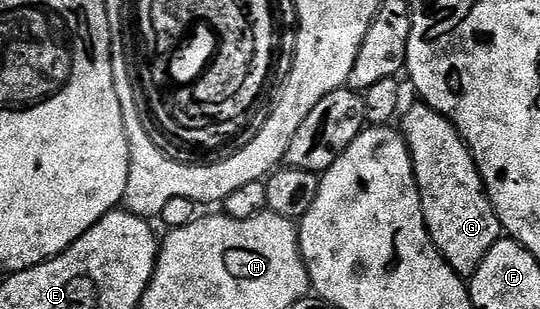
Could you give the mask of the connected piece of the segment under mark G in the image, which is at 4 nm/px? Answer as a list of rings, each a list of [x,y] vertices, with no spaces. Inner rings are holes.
[[[416,101],[416,104],[407,111],[408,108],[402,115],[402,120],[404,119],[402,134],[412,154],[414,177],[422,201],[426,229],[434,245],[450,265],[450,269],[454,269],[454,273],[462,277],[470,277],[478,269],[478,265],[482,265],[482,257],[486,257],[486,253],[490,253],[490,249],[502,237],[500,219],[496,216],[496,210],[492,208],[488,190],[484,188],[472,151],[464,144],[456,124],[448,116],[427,107],[423,101]]]

